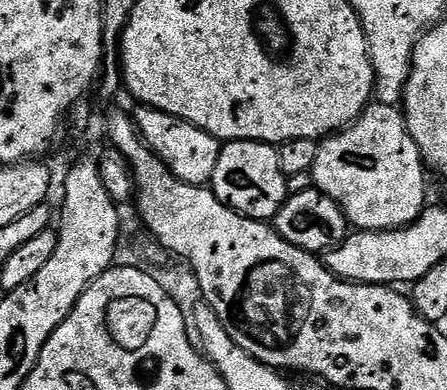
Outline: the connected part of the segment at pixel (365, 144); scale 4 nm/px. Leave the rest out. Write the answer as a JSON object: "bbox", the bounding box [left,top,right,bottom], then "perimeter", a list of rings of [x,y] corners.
{"bbox":[311,101,429,230],"perimeter":[[[376,101],[347,129],[322,139],[319,142],[317,164],[313,164],[311,172],[315,177],[314,189],[328,194],[343,209],[348,223],[355,230],[400,230],[410,222],[416,222],[429,202],[428,171],[423,154],[413,140],[404,111],[399,106],[386,106]]]}

